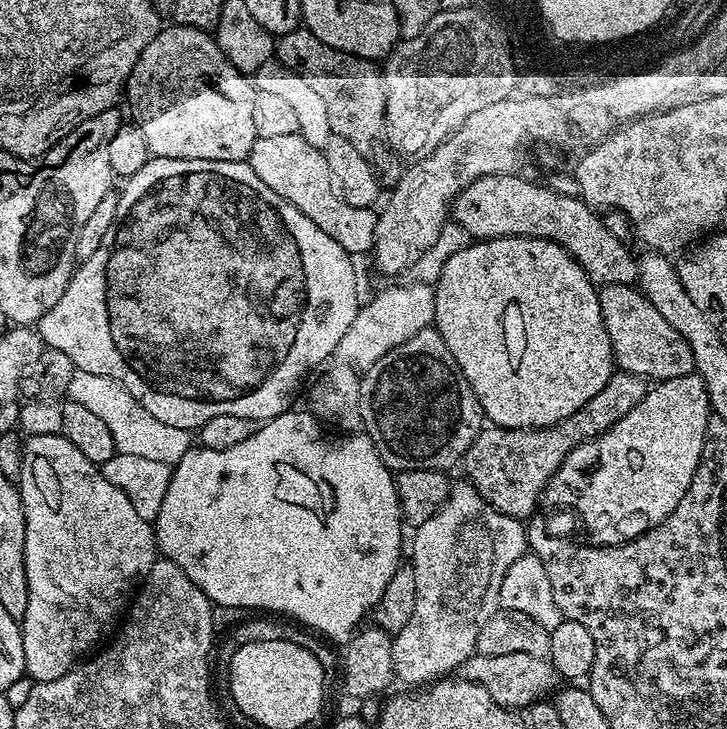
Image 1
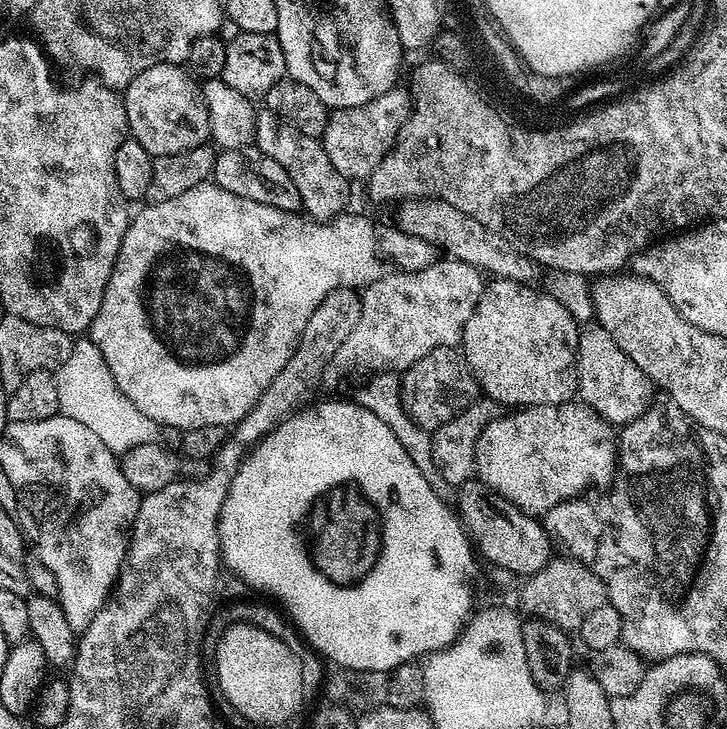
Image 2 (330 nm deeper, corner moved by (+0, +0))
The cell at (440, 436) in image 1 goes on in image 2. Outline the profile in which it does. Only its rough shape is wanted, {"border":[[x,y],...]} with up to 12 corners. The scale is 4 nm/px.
{"border":[[459,347],[430,350],[400,380],[419,428],[442,427],[477,396]]}

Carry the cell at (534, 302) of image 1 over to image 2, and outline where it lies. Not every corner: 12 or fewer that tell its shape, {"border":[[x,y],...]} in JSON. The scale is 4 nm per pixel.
{"border":[[493,279],[462,351],[489,400],[577,395],[577,321],[531,283]]}

